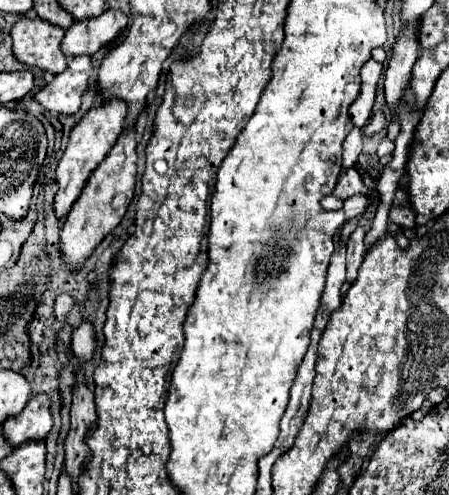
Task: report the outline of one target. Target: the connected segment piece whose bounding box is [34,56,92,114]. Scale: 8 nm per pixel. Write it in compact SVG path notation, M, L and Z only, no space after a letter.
M78 56L68 62L68 68L46 84L34 98L50 112L76 114L82 104L82 96L88 90L88 78L92 74L92 62L88 56Z

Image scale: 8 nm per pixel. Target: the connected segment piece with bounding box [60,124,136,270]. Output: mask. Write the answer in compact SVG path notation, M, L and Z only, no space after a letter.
M132 124L130 128L122 130L114 148L94 168L80 198L74 202L64 220L60 232L60 250L64 252L64 258L70 268L76 270L82 268L84 260L102 242L102 238L118 226L128 204L134 198L134 188L136 188L136 126Z

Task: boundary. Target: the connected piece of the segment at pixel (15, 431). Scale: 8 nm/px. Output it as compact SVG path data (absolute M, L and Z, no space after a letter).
M36 394L30 398L26 408L10 416L4 422L6 428L6 440L10 446L18 446L18 442L34 440L34 438L46 438L52 430L52 412L50 412L50 396L48 394Z

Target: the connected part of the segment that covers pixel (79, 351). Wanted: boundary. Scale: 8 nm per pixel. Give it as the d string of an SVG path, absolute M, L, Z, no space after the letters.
M82 322L74 334L72 334L72 352L76 354L76 358L82 362L92 358L92 352L96 348L96 338L94 338L94 330L88 322Z

